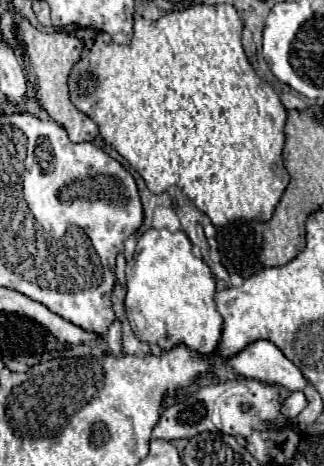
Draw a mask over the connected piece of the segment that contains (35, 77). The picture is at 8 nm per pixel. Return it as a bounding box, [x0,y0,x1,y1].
[16,19,98,143]

